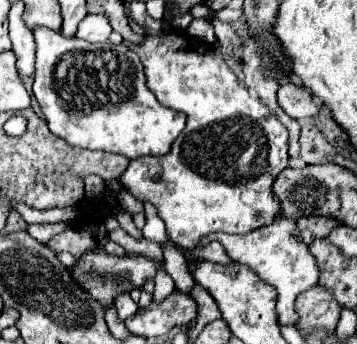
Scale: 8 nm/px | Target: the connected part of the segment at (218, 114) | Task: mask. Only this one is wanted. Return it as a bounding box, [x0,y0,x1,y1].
[107,30,289,250]

